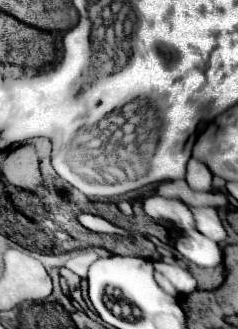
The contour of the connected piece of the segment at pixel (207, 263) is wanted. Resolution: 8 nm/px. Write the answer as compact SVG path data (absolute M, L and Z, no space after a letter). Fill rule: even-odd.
M198 231L180 235L176 239L176 249L184 259L188 259L200 267L216 267L222 263L222 249L218 247L218 243L210 241L208 237L204 237Z

